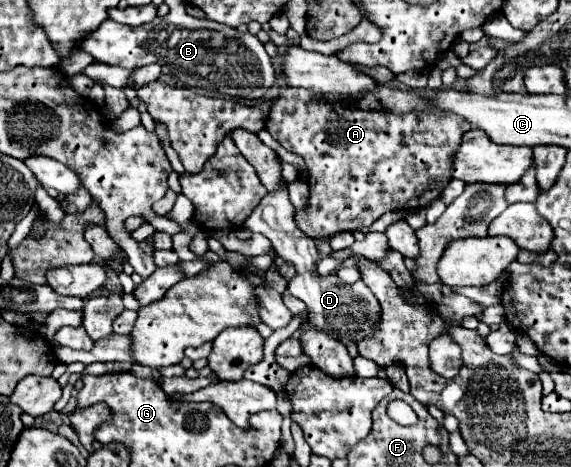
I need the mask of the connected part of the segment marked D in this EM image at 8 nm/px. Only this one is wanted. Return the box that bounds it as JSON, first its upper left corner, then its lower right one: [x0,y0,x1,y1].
[244,189,380,345]

